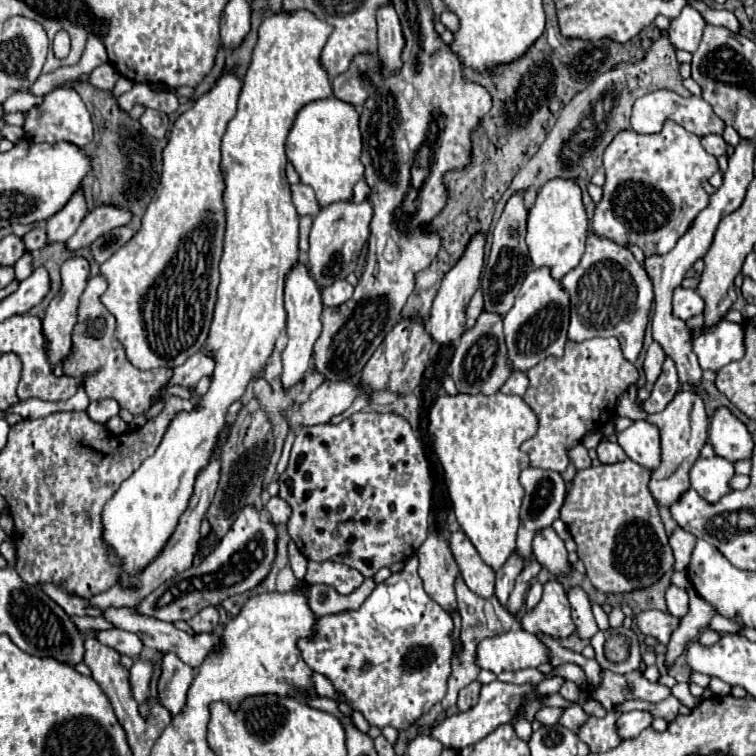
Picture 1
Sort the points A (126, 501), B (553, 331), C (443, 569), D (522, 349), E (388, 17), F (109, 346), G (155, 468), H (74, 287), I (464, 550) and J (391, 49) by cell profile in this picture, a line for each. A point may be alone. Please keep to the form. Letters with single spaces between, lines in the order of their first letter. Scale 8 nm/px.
A G
B D
C
E J
F
H
I

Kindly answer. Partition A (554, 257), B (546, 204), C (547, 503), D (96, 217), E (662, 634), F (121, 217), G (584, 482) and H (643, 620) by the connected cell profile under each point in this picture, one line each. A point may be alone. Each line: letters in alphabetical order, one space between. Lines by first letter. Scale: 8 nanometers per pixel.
A B
C
D F
E H
G

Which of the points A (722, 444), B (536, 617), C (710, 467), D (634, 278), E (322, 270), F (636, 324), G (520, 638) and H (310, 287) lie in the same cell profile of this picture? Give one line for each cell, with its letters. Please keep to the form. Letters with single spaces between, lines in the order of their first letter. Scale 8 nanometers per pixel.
A
B
C
D F
E
G
H

